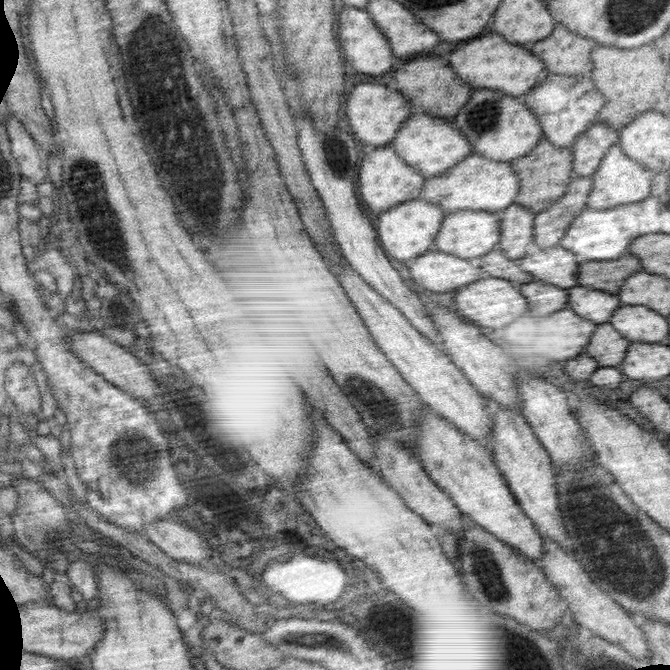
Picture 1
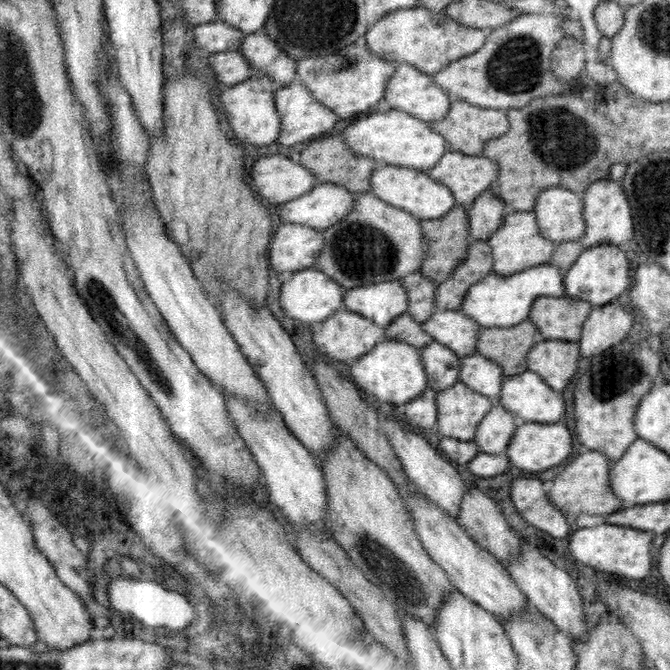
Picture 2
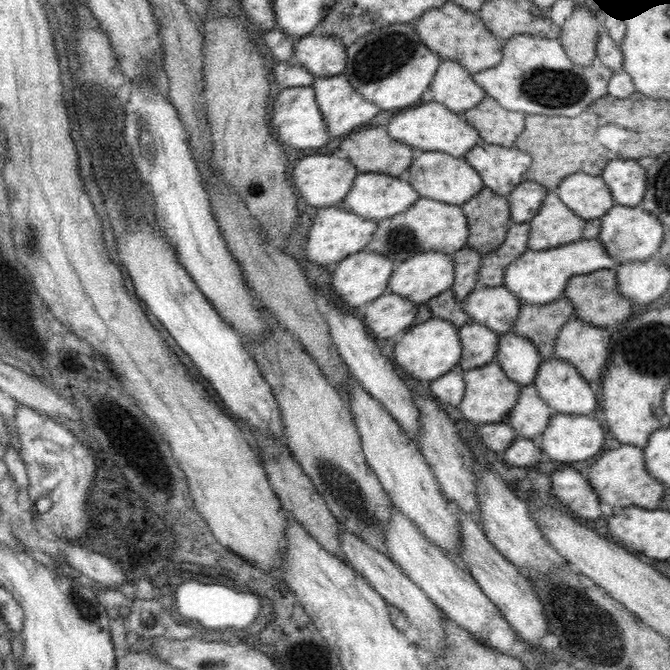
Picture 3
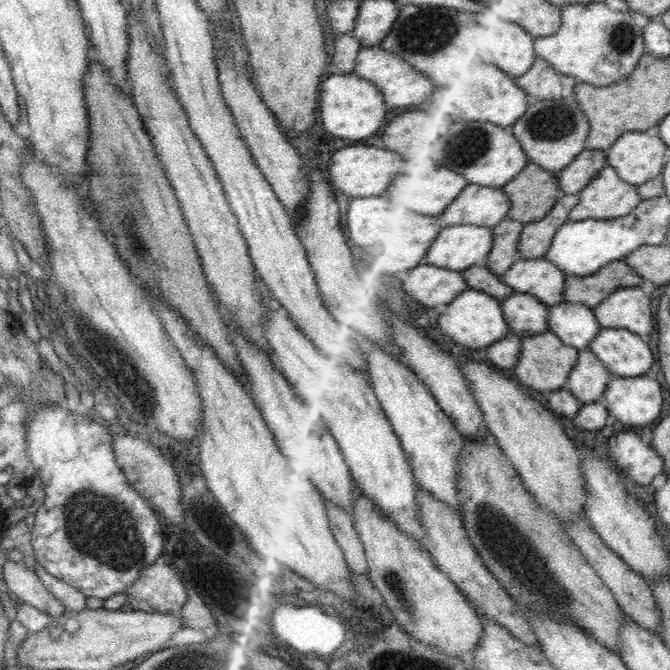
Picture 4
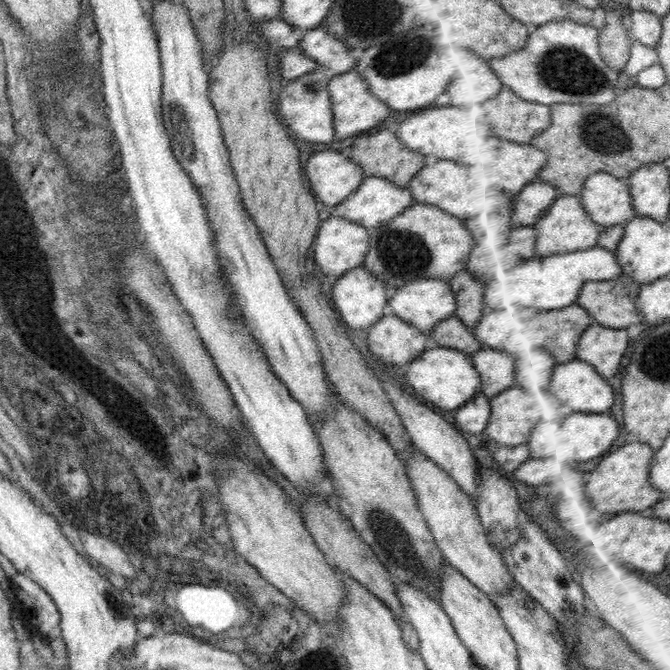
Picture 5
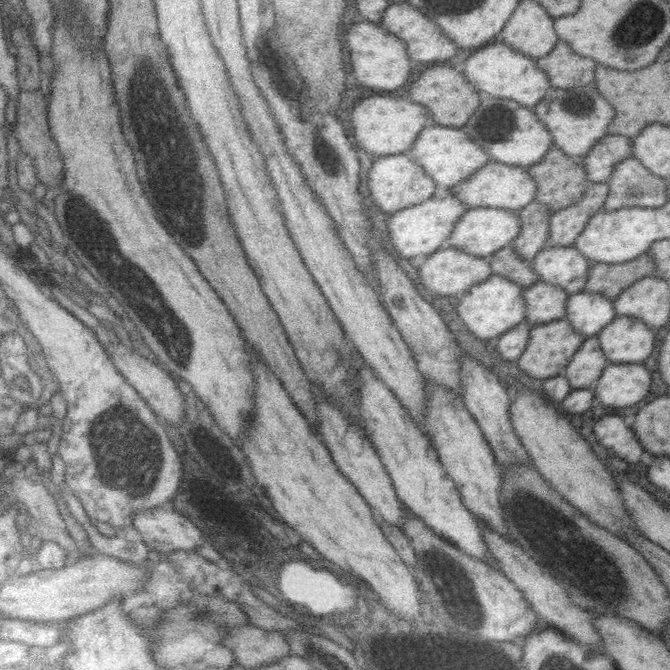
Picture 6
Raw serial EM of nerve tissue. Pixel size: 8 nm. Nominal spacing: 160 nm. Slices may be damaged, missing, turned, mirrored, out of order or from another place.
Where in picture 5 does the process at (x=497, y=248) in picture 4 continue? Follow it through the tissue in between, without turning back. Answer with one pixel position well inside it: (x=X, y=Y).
(x=467, y=291)

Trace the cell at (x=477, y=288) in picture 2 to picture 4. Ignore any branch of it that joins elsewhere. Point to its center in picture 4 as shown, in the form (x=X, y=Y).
(x=579, y=247)

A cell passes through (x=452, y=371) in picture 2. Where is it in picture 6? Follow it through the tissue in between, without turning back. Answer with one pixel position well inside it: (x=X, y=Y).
(x=545, y=304)

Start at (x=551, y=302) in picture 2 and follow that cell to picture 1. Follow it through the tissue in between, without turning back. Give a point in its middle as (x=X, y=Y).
(x=663, y=255)

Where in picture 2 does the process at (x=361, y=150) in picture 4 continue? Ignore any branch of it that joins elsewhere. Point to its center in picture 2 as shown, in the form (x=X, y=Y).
(x=277, y=180)

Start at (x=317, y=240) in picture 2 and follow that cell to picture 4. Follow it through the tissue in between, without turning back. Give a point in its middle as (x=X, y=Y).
(x=371, y=221)

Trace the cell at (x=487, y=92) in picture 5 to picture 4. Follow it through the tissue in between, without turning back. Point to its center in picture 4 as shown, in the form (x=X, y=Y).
(x=507, y=46)

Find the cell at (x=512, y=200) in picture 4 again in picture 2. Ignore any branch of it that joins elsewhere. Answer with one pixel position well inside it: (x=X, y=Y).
(x=447, y=239)

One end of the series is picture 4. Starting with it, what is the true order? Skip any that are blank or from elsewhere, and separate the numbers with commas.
4, 6, 1, 3, 5, 2

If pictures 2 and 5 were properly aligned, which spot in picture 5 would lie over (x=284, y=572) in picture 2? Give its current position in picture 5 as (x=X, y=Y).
(x=310, y=572)

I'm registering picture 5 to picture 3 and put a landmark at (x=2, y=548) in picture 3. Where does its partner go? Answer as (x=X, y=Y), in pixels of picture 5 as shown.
(x=36, y=546)

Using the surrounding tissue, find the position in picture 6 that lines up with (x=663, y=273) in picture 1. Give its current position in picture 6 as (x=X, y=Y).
(x=657, y=282)

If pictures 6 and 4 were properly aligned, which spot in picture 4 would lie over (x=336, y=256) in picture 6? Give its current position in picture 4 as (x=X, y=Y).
(x=303, y=292)

